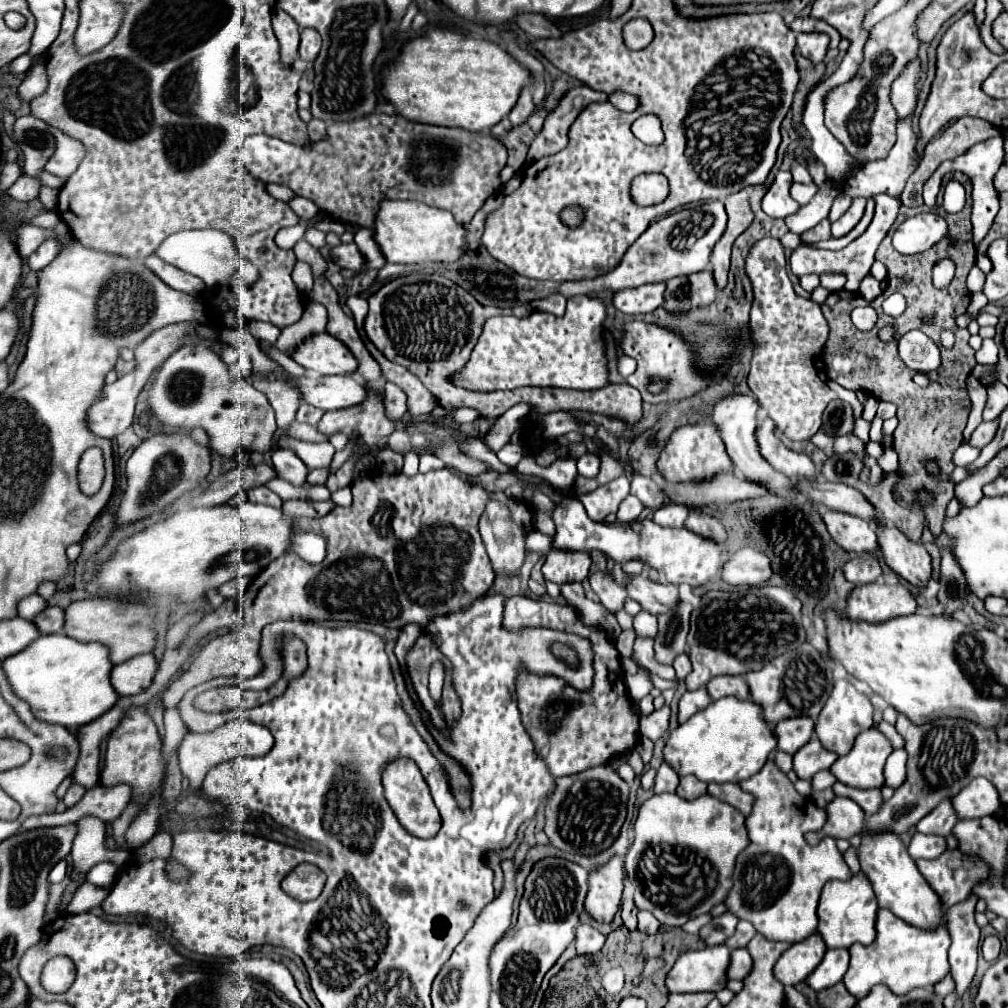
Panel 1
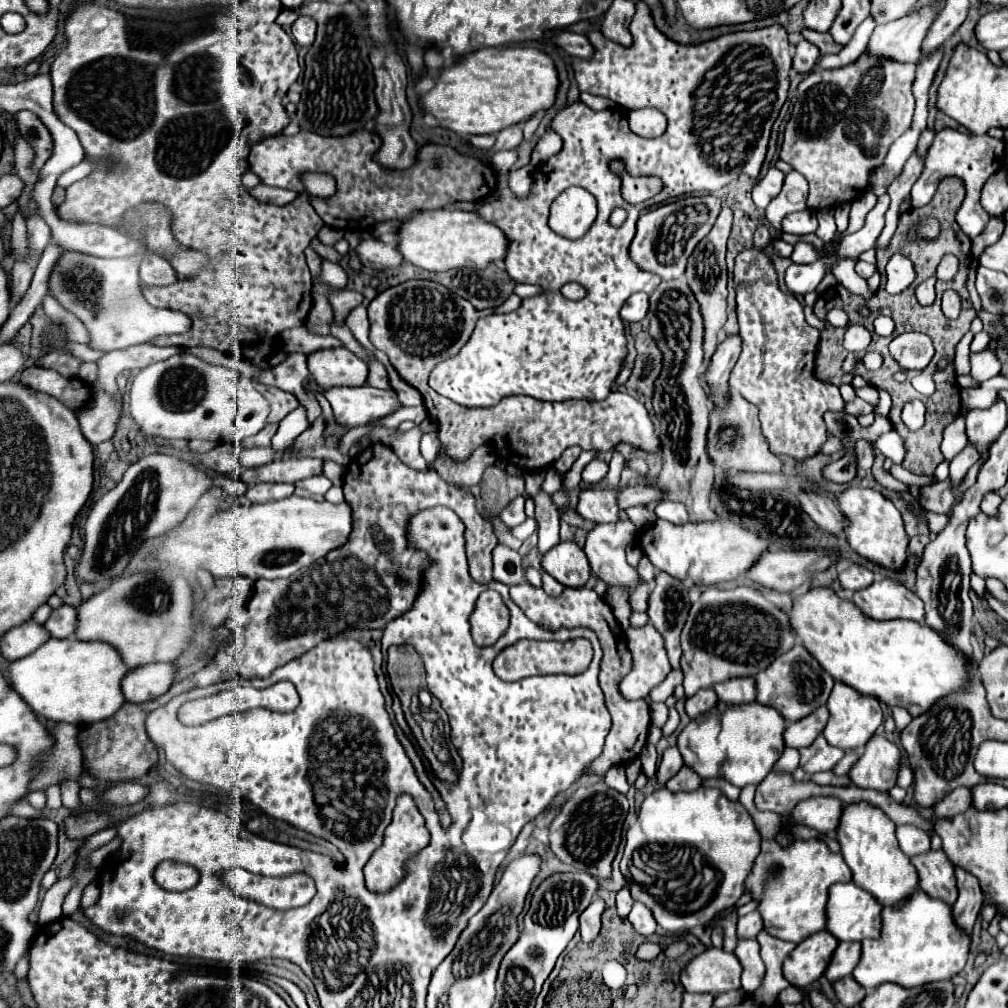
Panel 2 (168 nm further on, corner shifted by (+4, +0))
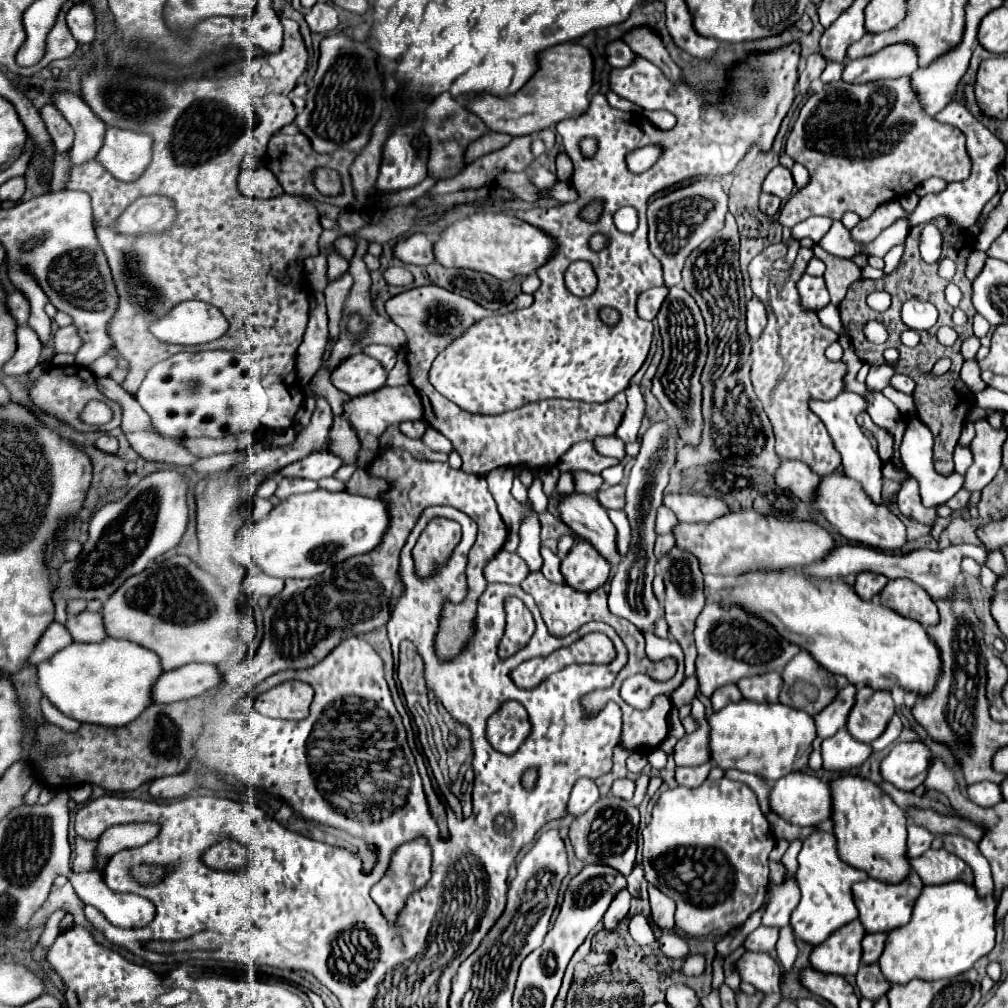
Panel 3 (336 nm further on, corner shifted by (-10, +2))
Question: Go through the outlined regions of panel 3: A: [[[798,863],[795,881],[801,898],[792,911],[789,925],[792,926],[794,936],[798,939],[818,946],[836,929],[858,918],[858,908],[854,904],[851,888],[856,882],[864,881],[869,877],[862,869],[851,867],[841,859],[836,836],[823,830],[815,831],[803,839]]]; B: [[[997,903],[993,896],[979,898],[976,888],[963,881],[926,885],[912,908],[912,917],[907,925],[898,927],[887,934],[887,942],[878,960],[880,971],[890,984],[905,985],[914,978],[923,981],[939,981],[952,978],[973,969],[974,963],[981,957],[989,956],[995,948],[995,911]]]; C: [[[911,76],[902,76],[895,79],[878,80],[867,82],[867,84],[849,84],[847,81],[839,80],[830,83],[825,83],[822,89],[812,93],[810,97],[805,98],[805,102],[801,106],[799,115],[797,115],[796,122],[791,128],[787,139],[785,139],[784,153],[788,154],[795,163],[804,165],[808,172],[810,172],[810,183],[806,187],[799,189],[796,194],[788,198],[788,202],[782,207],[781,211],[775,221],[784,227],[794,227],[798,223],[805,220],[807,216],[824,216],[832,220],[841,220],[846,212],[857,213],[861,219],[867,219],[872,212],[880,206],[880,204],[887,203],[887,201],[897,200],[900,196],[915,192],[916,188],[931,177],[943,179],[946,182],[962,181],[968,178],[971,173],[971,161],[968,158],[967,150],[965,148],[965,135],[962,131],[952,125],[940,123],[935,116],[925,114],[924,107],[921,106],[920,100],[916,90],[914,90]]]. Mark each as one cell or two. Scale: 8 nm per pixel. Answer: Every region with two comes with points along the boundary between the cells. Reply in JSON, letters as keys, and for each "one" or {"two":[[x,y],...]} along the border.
{"A":"one","B":"one","C":"one"}

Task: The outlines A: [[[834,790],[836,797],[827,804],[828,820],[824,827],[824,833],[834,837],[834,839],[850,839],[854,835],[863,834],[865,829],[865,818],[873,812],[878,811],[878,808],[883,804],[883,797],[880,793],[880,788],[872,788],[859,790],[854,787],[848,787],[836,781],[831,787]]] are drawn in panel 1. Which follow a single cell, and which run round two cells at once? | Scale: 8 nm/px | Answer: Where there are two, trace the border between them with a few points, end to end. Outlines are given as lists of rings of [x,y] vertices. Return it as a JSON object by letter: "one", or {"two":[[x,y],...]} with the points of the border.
{"A":{"two":[[836,796],[840,795],[851,798],[867,815]]}}

